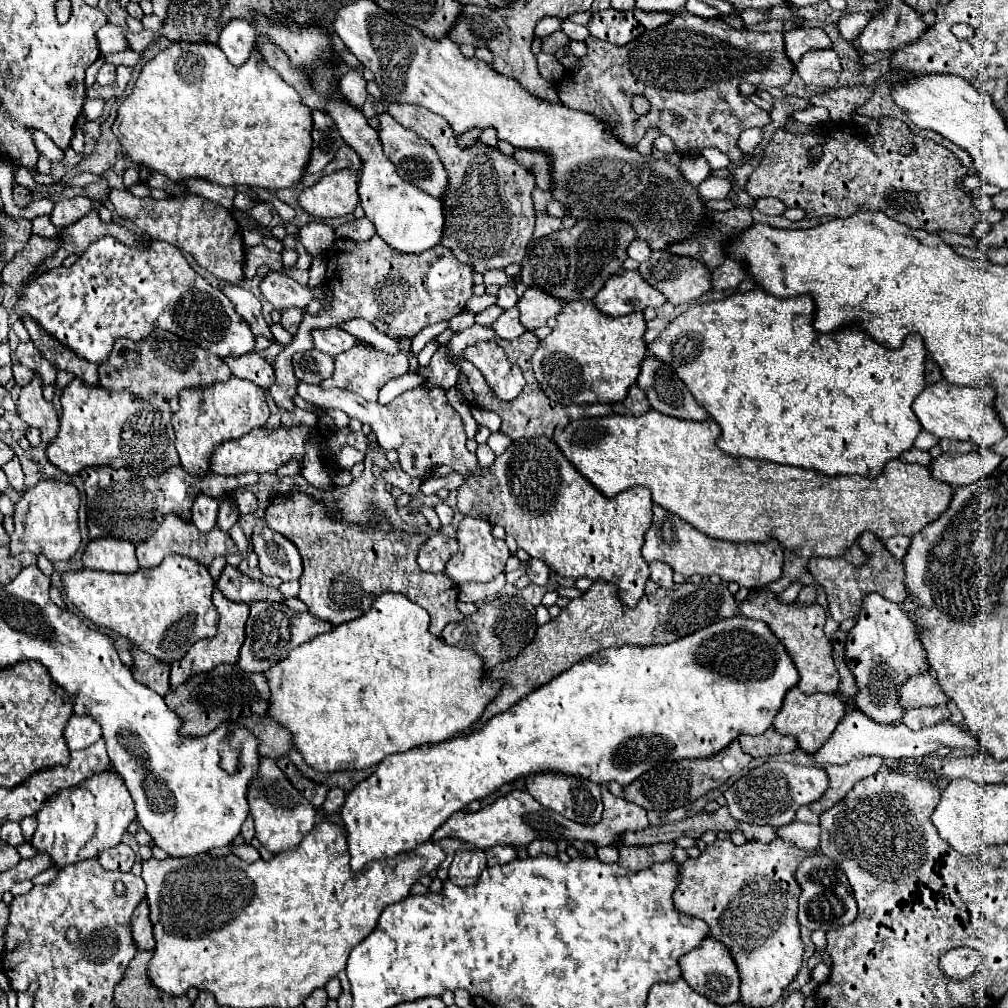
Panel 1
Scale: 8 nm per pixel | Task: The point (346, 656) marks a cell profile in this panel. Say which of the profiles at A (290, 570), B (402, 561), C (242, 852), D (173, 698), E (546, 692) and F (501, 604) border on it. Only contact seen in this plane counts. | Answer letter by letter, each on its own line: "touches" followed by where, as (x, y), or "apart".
A: apart
B: touches (405, 598)
C: apart
D: touches (269, 692)
E: touches (414, 747)
F: touches (466, 649)

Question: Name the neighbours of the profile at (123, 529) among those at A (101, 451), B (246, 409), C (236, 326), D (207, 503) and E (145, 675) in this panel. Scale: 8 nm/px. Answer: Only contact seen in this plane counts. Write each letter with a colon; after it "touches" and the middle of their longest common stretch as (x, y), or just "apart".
A: touches (128, 469)
B: touches (187, 471)
C: apart
D: touches (194, 500)
E: apart

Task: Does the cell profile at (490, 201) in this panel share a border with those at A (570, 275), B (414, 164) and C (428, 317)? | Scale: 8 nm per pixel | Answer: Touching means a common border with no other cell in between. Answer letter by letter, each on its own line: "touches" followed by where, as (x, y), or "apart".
A: touches (525, 249)
B: touches (427, 142)
C: touches (457, 258)

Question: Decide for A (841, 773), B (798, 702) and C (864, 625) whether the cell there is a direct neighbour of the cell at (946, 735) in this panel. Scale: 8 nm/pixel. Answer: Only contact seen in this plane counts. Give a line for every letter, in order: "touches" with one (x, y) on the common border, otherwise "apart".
A: touches (853, 760)
B: touches (831, 733)
C: touches (876, 720)

